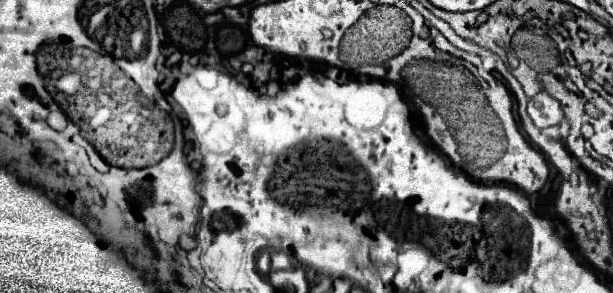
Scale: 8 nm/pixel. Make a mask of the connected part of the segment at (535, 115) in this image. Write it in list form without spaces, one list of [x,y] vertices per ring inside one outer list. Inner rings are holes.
[[[544,91],[528,101],[528,115],[538,129],[558,125],[564,119],[560,103],[556,99],[552,99],[550,95],[546,95]]]

